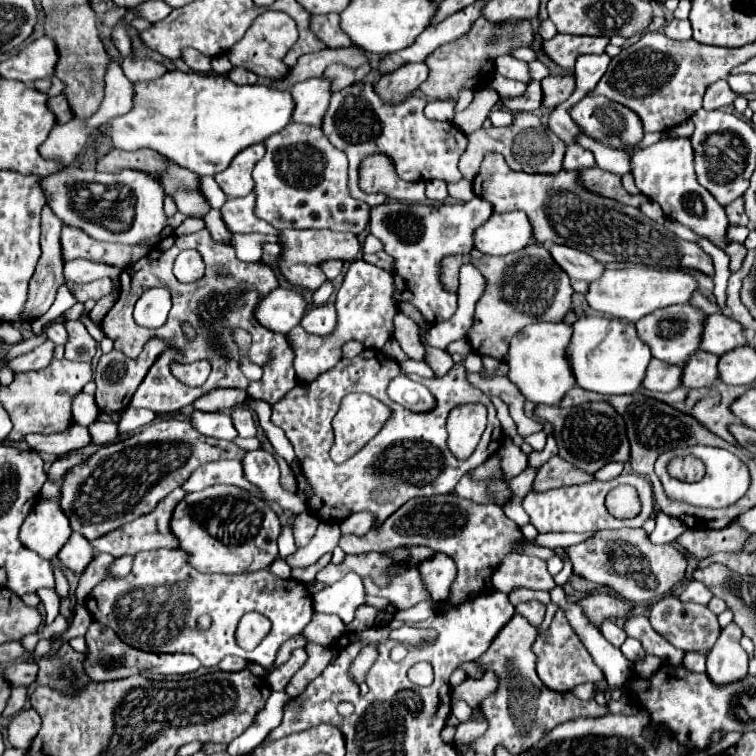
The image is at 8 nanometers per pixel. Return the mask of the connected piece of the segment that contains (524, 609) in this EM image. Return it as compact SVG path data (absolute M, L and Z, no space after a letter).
M528 601L528 603L520 603L516 605L516 613L520 613L522 617L526 617L530 621L530 625L538 627L544 619L544 613L546 613L546 607L538 601Z

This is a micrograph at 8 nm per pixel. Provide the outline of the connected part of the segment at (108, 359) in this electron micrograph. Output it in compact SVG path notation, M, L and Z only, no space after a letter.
M152 339L152 341L148 341L148 343L144 345L144 349L142 349L142 353L140 353L138 359L126 359L126 355L124 355L122 351L104 353L104 355L100 357L96 369L94 369L94 383L96 383L96 395L94 395L94 397L96 397L98 411L100 411L100 413L106 413L106 415L112 415L112 413L122 411L122 409L130 403L134 391L136 391L138 385L142 383L142 379L144 379L144 375L148 373L150 365L156 361L156 357L158 357L164 349L166 349L166 345L164 345L162 341Z

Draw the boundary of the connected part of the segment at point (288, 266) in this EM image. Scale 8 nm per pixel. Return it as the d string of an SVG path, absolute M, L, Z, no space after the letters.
M286 229L280 231L280 247L282 253L276 261L278 271L292 287L302 287L308 291L316 291L324 283L324 271L320 269L322 261L326 259L354 259L358 253L358 239L352 233L336 233L336 231L318 231L318 229Z

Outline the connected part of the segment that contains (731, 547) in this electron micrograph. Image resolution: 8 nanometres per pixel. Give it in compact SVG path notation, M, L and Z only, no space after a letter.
M734 523L724 529L688 529L678 537L678 543L696 557L710 557L718 551L740 551L748 535Z

